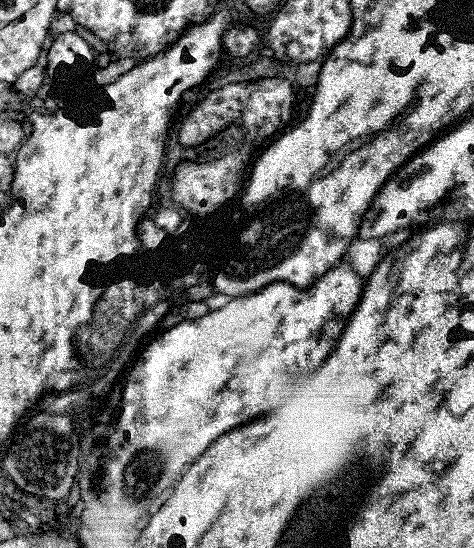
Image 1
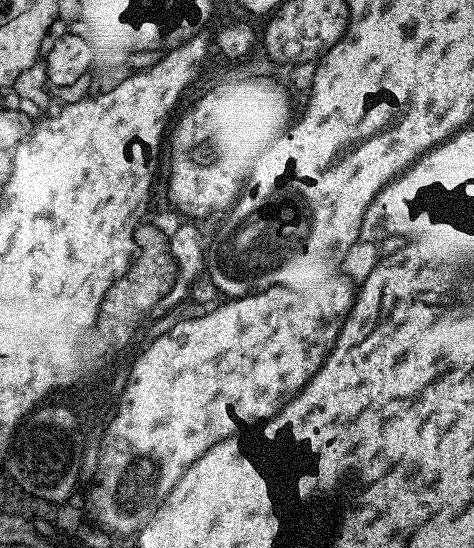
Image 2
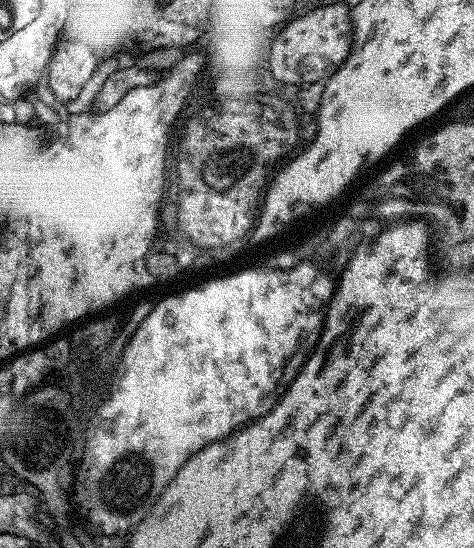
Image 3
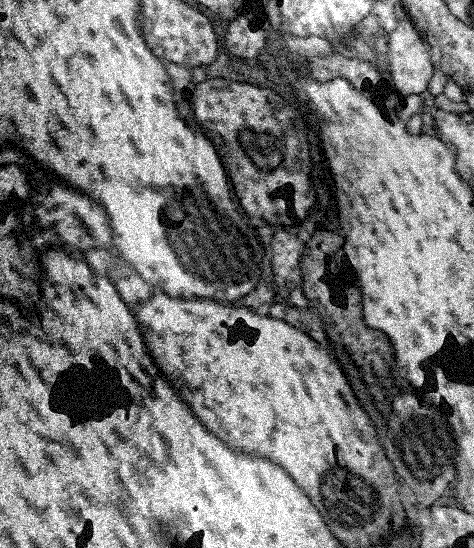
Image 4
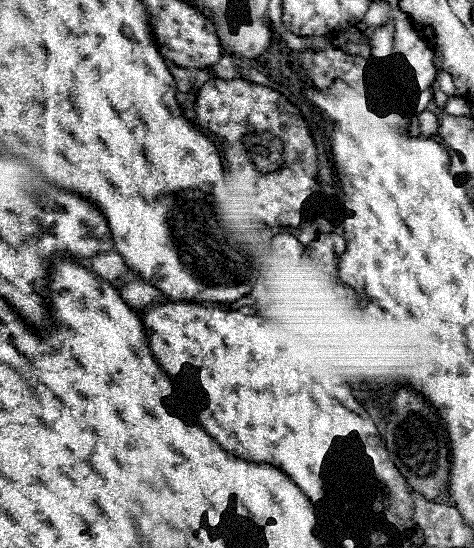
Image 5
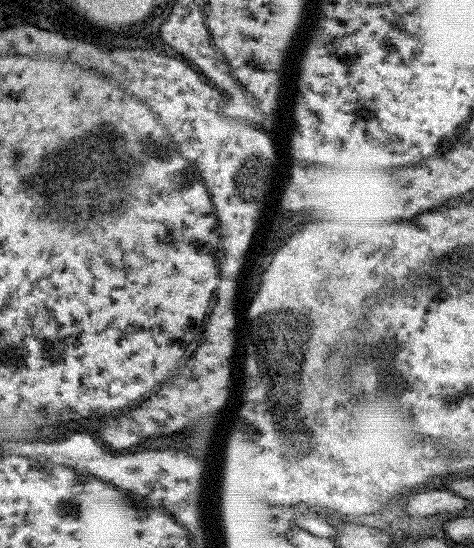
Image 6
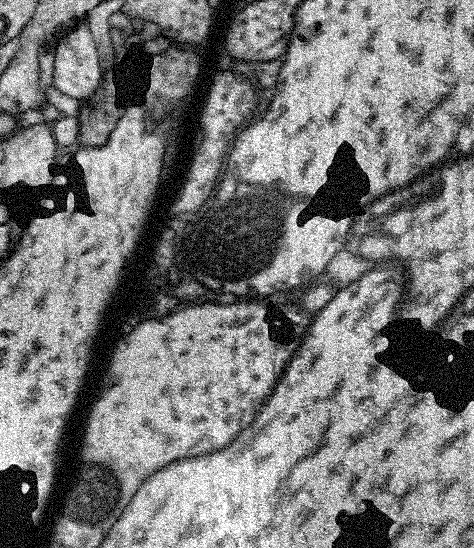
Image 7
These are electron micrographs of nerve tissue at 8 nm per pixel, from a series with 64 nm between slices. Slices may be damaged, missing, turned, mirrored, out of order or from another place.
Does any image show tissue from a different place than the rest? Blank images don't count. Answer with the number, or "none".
6

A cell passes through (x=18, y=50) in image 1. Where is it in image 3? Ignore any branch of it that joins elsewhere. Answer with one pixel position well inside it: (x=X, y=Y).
(x=17, y=65)

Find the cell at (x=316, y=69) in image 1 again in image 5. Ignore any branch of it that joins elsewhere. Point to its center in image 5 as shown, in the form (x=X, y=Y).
(x=183, y=79)

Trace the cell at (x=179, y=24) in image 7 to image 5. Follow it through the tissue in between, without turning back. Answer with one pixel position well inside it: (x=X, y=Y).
(x=318, y=3)

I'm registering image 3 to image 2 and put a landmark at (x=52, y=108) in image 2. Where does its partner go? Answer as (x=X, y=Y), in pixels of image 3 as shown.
(x=60, y=121)

